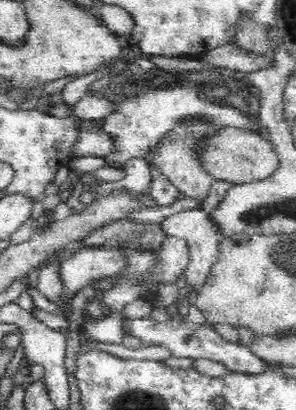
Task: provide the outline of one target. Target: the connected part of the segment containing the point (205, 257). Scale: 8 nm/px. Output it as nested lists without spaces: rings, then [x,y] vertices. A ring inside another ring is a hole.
[[[201,205],[196,208],[183,210],[182,212],[168,216],[162,224],[162,229],[168,237],[176,237],[186,241],[190,249],[188,266],[185,268],[187,284],[194,290],[200,290],[206,282],[212,265],[217,261],[220,254],[220,243],[222,242],[221,231],[214,224],[209,212],[206,212]]]

